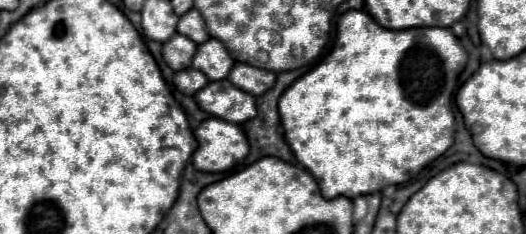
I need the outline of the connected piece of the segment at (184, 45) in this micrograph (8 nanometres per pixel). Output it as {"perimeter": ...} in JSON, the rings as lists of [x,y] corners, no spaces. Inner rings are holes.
{"perimeter":[[[175,34],[171,36],[171,40],[163,44],[161,52],[163,52],[163,60],[167,62],[167,66],[177,72],[181,68],[191,66],[191,58],[195,50],[197,50],[197,44],[193,44],[193,40],[189,40],[187,36]]]}

